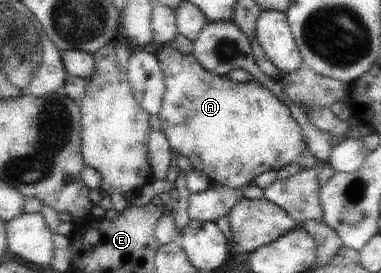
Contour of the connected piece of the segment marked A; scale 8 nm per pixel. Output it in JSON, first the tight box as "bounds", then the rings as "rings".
{"bounds":[155,45,316,189],"rings":[[[170,45],[162,47],[155,55],[165,78],[165,91],[159,112],[160,130],[166,135],[171,148],[189,158],[193,168],[203,172],[212,184],[240,189],[259,174],[278,171],[282,166],[298,164],[306,168],[315,163],[316,159],[308,150],[300,125],[292,117],[290,109],[259,81],[252,79],[238,83],[230,77],[208,72],[200,66],[194,55],[184,55]]]}

